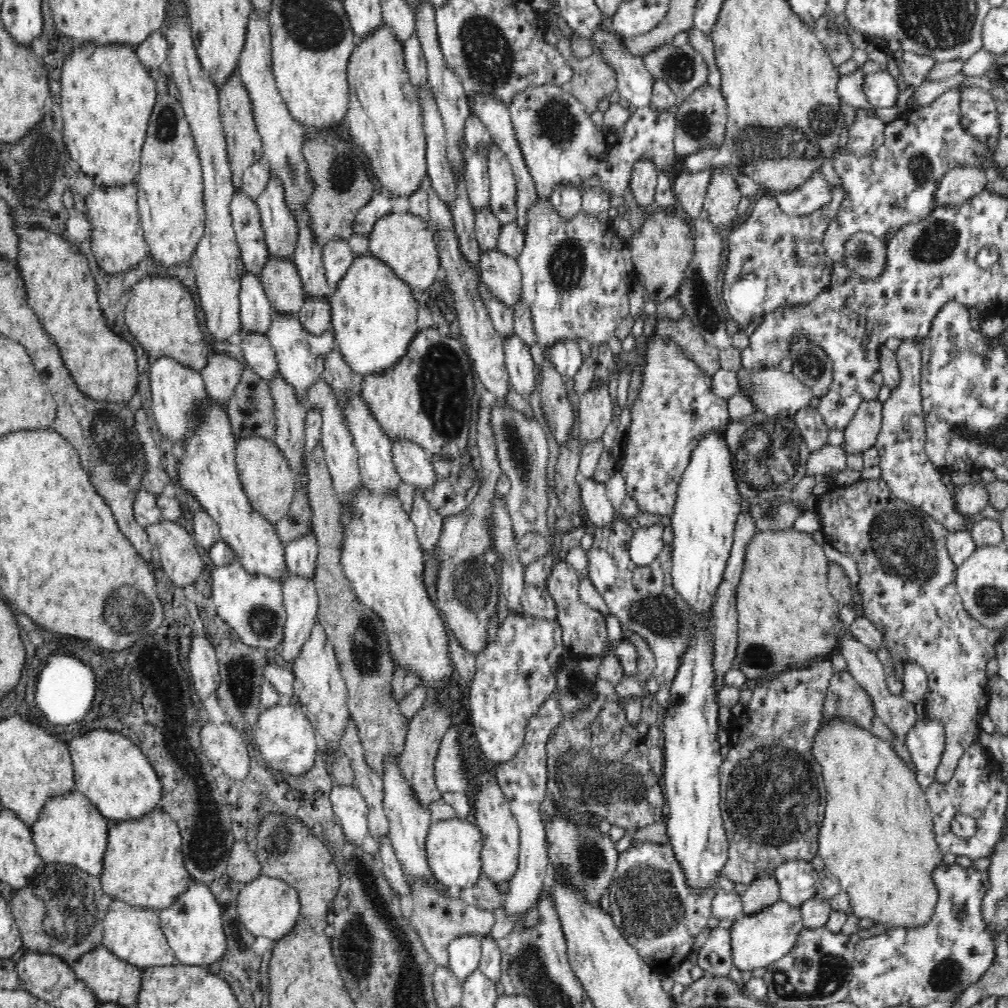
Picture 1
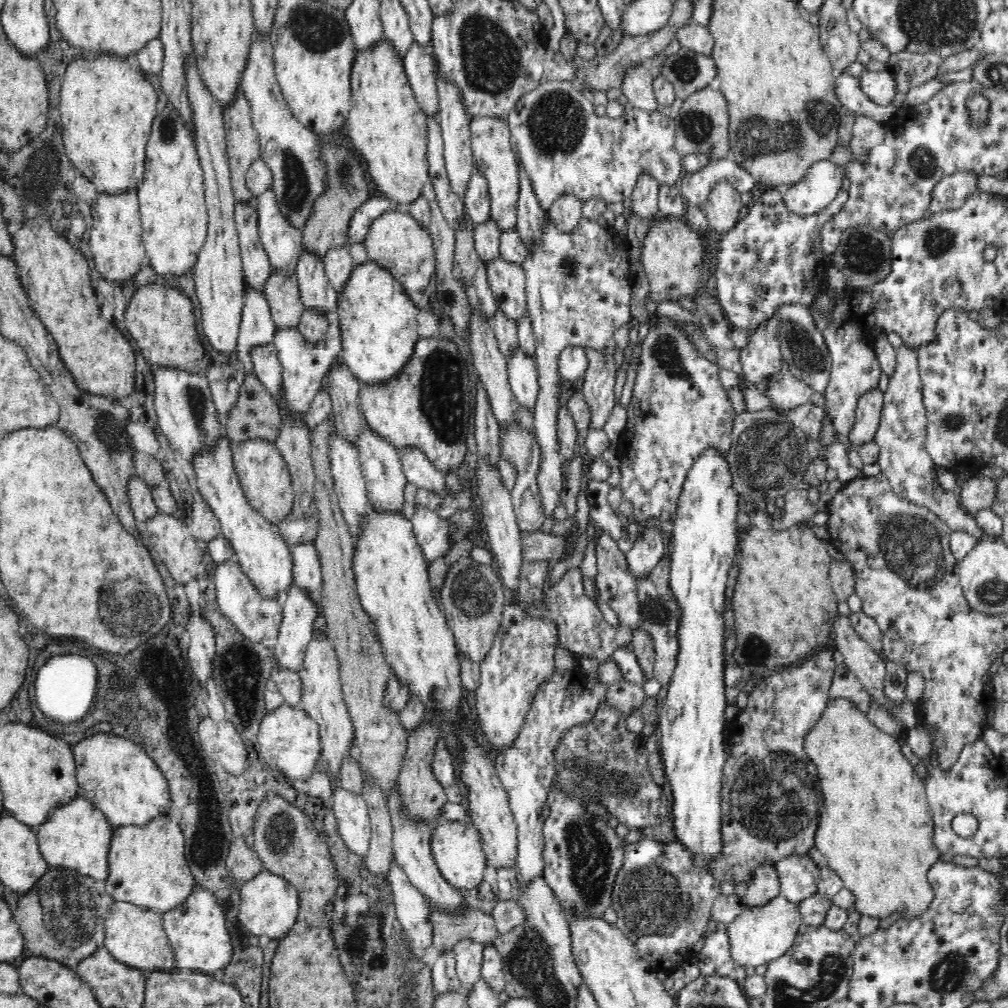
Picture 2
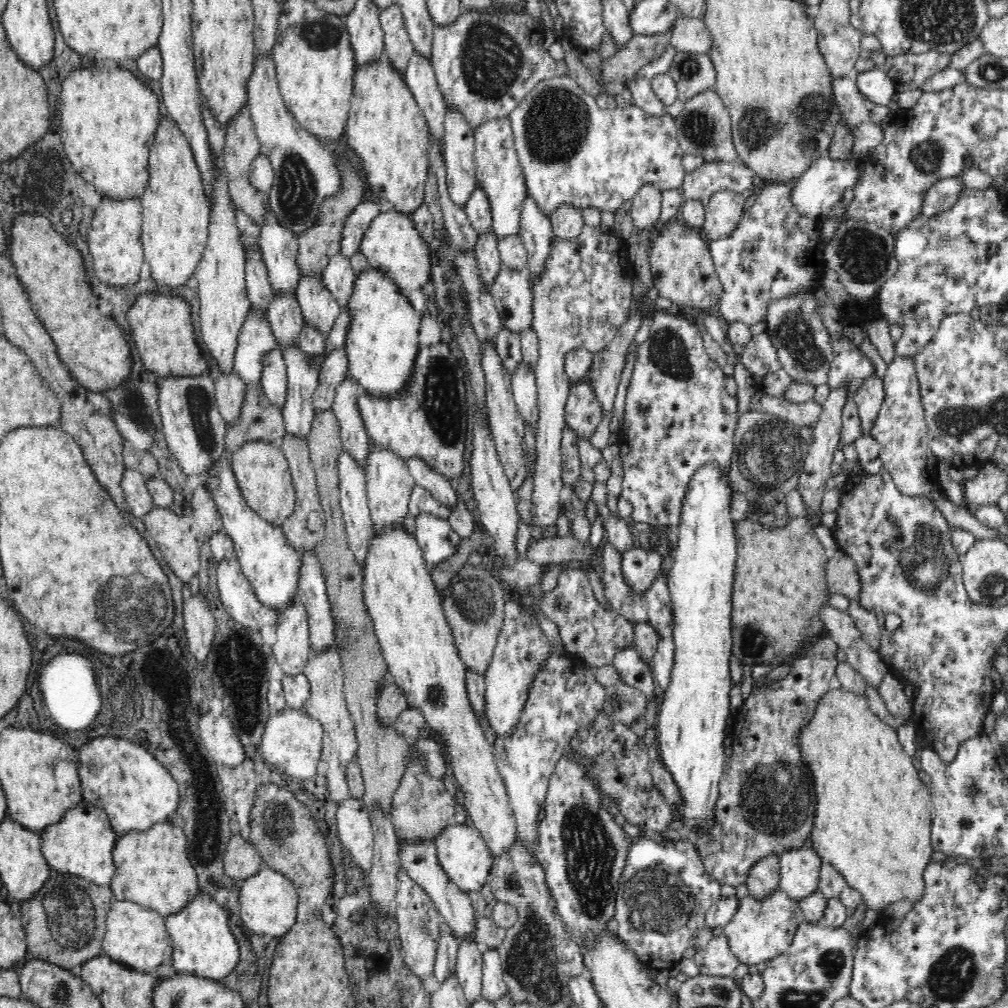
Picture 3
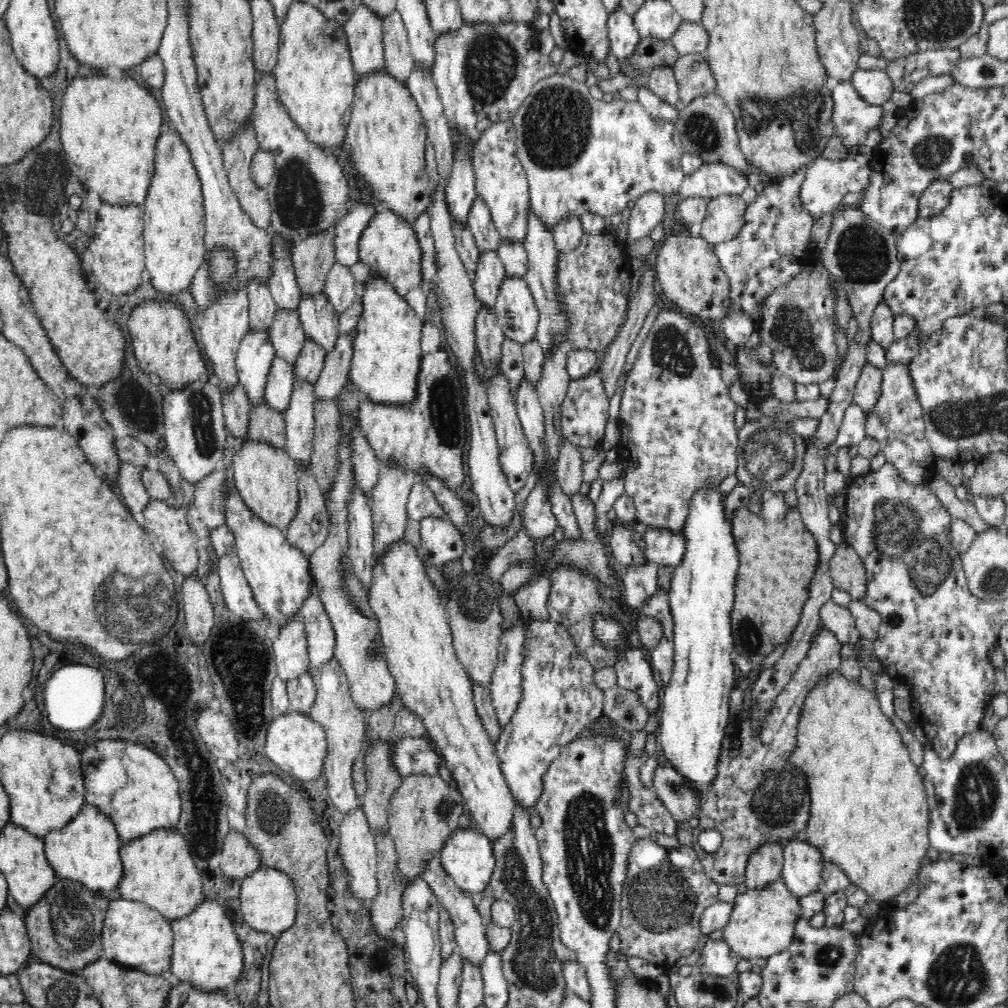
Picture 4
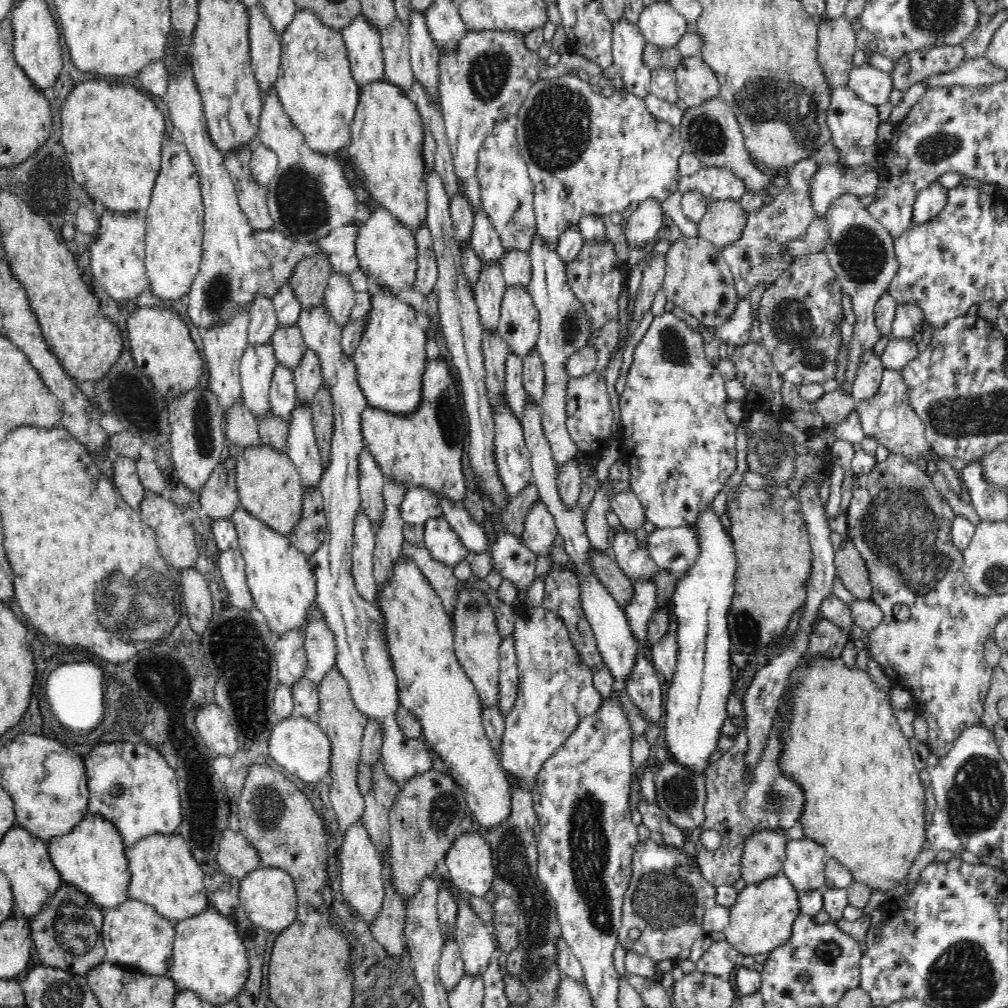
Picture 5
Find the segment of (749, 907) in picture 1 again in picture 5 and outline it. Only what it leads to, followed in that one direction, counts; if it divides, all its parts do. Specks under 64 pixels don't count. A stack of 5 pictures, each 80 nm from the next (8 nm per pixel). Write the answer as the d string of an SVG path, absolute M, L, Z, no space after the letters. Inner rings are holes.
M766 829L745 840L742 853L742 877L747 885L758 884L783 871L788 837Z

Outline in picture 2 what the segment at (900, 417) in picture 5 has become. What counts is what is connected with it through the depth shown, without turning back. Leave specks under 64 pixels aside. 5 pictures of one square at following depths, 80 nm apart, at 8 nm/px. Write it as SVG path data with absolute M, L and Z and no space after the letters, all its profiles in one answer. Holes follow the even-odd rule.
M904 344L896 348L896 368L894 374L889 378L888 390L886 390L886 394L883 396L883 401L881 419L874 441L879 448L879 459L877 462L881 468L881 472L888 479L894 493L903 499L913 501L914 504L930 509L930 512L933 512L940 520L948 524L953 531L964 531L975 536L980 541L984 541L984 533L976 525L975 515L965 511L960 506L960 501L956 494L957 491L945 490L940 486L938 474L936 474L936 466L927 453L925 447L927 436L926 407L923 405L917 349Z

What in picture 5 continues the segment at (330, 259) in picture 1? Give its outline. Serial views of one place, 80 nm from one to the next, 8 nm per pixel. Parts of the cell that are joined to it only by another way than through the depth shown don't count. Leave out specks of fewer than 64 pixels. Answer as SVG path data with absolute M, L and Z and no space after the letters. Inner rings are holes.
M332 271L327 280L323 304L331 318L344 327L355 303L357 292L350 284L350 277L343 272Z

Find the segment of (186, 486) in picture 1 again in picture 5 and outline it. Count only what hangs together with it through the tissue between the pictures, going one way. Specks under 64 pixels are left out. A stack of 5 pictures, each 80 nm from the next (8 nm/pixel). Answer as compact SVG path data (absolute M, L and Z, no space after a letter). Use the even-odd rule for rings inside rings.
M240 504L229 518L236 529L236 545L244 559L247 585L255 608L264 615L270 631L278 636L295 629L304 632L307 612L314 608L317 598L316 576L308 564L308 557L290 542L287 535L278 534Z

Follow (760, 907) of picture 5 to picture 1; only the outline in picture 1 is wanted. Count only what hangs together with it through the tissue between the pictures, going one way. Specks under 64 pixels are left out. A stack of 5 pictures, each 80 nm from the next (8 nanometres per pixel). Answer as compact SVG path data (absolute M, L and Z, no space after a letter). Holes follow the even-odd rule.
M782 899L774 901L774 904L763 908L758 913L736 918L730 928L733 966L741 972L752 972L756 968L770 966L794 948L799 932L804 927L799 908Z

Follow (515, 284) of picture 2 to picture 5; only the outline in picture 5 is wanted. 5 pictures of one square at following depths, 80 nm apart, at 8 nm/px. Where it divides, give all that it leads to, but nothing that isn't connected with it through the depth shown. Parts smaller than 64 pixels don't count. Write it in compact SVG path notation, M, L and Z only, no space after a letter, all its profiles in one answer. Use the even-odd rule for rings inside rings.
M506 286L506 292L502 296L500 304L500 316L498 316L498 333L507 343L507 348L515 352L518 356L527 356L530 350L536 347L539 332L539 310L533 303L533 298L522 286Z

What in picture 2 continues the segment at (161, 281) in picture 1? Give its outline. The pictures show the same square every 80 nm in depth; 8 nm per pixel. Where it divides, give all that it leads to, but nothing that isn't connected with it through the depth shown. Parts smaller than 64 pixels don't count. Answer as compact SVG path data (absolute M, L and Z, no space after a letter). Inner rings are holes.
M146 284L132 292L132 298L125 308L124 320L133 343L142 351L151 366L172 366L178 370L198 374L211 364L196 333L194 305L177 286Z

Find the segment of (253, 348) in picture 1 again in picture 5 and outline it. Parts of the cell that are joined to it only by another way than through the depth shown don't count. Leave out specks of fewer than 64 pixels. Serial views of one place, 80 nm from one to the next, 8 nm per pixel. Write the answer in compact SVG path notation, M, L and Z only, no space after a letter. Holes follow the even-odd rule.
M276 364L270 382L269 398L271 411L285 421L290 420L290 412L297 404L297 392L291 368Z

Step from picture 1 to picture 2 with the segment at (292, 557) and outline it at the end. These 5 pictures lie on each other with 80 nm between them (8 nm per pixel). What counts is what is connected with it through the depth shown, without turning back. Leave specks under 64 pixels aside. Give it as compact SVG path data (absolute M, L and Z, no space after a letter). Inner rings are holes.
M312 540L309 543L294 544L293 553L293 582L310 593L310 599L320 605L322 573L320 557Z

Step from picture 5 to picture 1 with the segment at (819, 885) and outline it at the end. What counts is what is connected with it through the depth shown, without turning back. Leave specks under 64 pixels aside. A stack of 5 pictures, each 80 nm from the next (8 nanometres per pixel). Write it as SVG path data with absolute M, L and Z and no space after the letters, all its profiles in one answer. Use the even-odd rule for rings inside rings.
M808 860L783 862L776 868L775 880L778 883L780 899L800 908L801 904L816 896L819 874Z

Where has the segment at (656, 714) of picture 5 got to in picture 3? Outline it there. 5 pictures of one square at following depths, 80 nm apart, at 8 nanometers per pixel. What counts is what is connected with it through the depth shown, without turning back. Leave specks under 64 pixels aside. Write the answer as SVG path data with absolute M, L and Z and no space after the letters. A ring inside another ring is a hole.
M633 648L616 652L613 666L620 674L621 682L641 690L646 696L654 696L654 679L651 668L647 666Z

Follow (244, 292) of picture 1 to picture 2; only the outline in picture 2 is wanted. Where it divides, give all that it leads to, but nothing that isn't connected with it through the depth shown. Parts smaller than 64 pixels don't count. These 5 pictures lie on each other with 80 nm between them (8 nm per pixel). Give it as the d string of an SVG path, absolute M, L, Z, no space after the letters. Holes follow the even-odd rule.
M246 286L244 301L237 338L238 360L246 374L253 374L250 350L272 343L276 327L262 290Z

